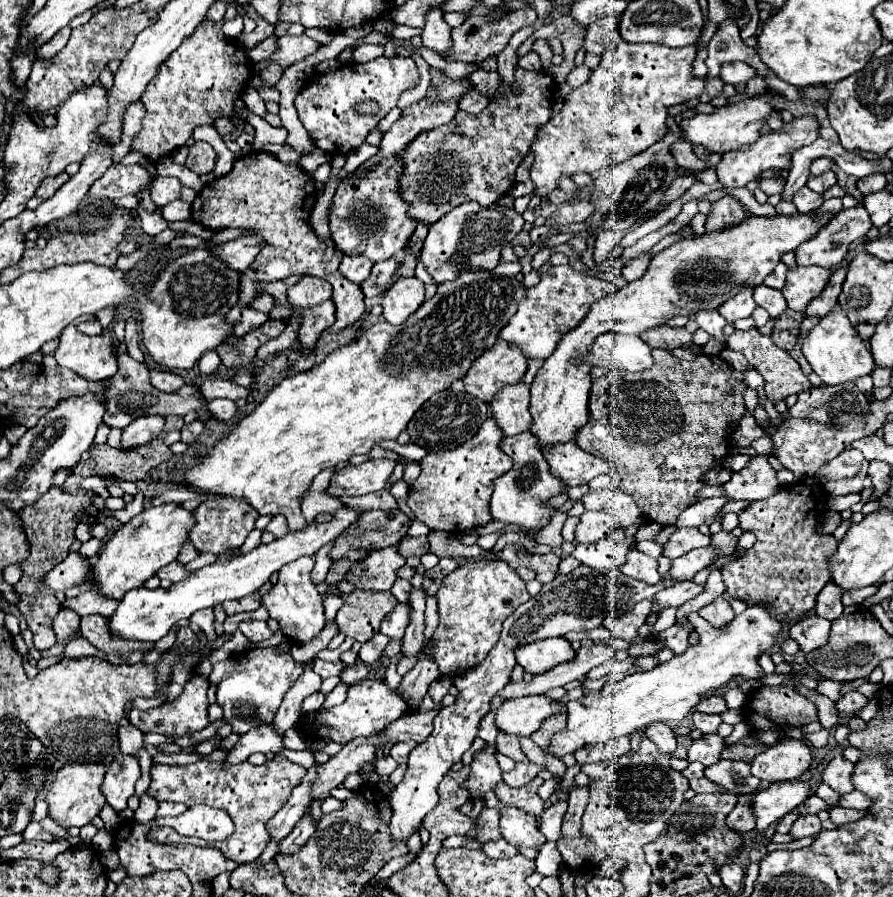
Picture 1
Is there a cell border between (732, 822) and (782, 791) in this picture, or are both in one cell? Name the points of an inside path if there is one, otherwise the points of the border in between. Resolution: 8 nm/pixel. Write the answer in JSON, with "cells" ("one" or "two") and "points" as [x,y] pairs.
{"cells":"two","points":[[753,793],[751,806],[753,807],[753,814],[755,815],[756,830]]}

